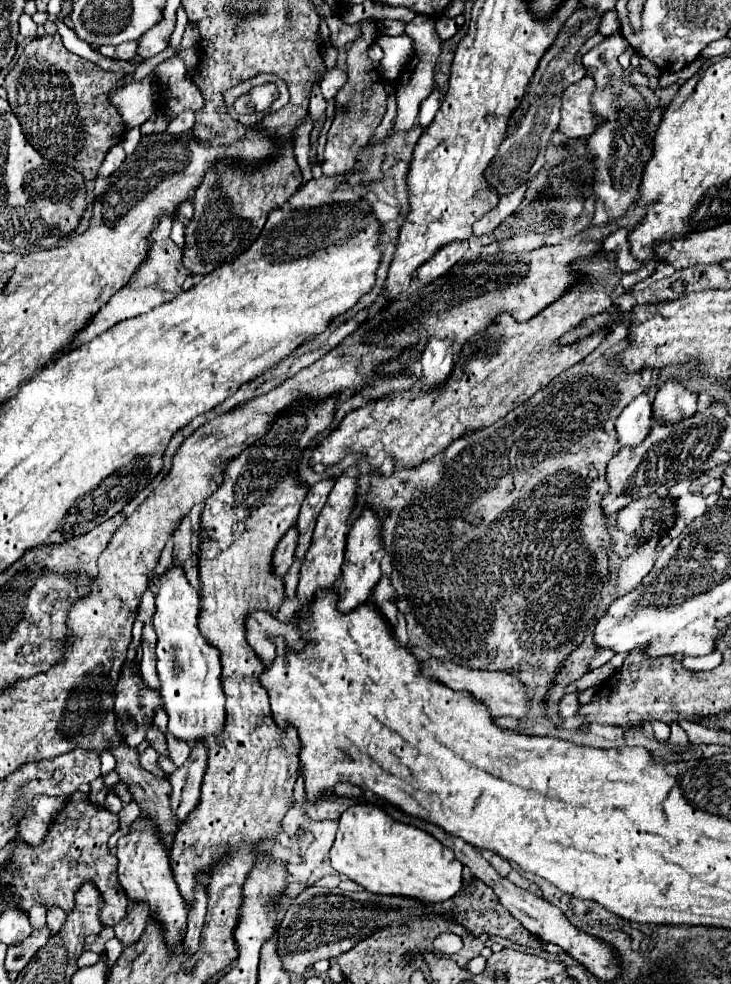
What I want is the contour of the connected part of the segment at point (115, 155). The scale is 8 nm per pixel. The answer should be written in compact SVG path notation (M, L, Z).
M120 144L113 146L101 164L97 178L104 176L110 176L111 173L115 172L123 164L126 153Z

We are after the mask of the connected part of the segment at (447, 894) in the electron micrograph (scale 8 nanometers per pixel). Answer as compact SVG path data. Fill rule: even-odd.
M355 805L341 815L329 855L335 871L351 877L351 881L375 895L399 895L437 903L451 899L463 887L463 863L455 863L451 849L445 849L429 833L391 819L375 805Z

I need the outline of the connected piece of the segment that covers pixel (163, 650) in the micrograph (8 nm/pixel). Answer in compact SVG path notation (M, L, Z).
M171 567L161 577L151 579L159 587L153 627L157 631L157 673L161 695L169 717L167 729L181 741L197 741L207 735L219 735L225 721L225 695L221 689L219 653L197 629L199 595L189 585L181 567Z

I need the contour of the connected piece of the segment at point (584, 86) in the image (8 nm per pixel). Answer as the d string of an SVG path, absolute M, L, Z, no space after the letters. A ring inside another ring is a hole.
M585 75L581 81L569 85L561 95L561 121L557 131L571 139L589 137L597 123L597 117L591 111L591 93L595 89L595 81Z

